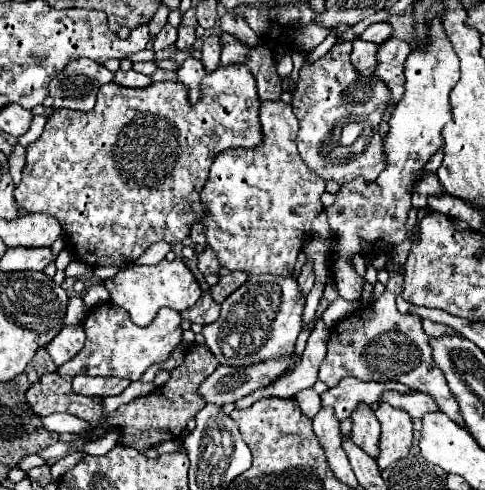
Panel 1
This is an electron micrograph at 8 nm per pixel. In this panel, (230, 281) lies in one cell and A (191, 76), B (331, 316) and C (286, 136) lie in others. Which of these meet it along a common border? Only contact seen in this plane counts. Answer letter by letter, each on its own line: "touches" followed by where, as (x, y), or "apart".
A: apart
B: apart
C: touches (242, 271)

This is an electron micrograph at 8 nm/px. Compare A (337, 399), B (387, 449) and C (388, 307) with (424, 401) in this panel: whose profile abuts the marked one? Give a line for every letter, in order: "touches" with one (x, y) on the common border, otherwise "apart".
A: touches (396, 392)
B: touches (398, 407)
C: touches (431, 396)

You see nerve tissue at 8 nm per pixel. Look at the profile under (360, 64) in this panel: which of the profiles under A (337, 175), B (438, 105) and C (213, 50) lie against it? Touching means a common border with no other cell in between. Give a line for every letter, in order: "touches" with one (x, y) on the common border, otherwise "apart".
A: touches (353, 67)
B: apart
C: apart

